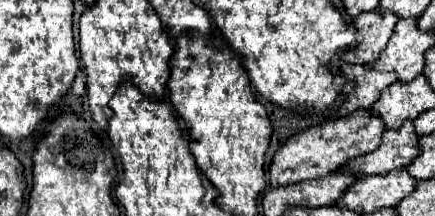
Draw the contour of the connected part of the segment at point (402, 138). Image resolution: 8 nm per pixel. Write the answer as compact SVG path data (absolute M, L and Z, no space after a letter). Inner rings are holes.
M403 122L399 130L385 130L381 138L381 146L375 152L365 156L357 156L349 160L339 172L349 172L355 178L373 176L373 174L387 174L395 168L413 162L419 154L419 136L413 130L413 122Z

